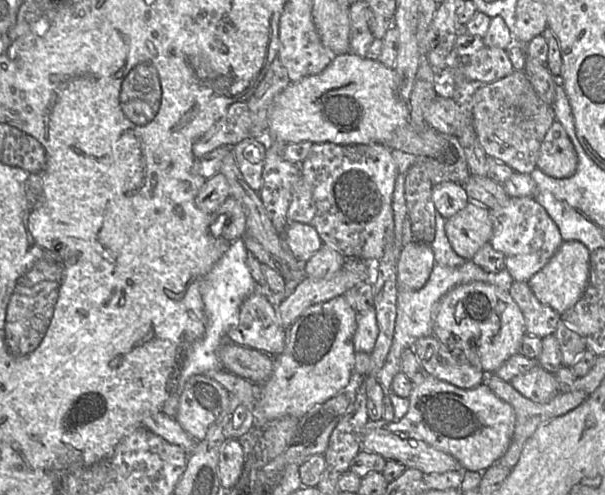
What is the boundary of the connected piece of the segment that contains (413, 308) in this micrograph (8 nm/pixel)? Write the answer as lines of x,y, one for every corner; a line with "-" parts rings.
466,260
464,264
455,267
448,267
435,263
427,282
422,288
416,291
398,290
392,345
385,363
377,375
378,383
381,385
385,392
385,396
393,406
394,421
403,418
409,408
409,400
407,398
399,397
393,393
389,394
389,392
391,392
391,384
394,376
401,372
400,357
402,352
407,348
411,349
411,346
417,339
433,335
433,317
440,299
452,288
473,281
496,285
505,291
509,291
514,279
506,268
496,273
486,272
472,260

